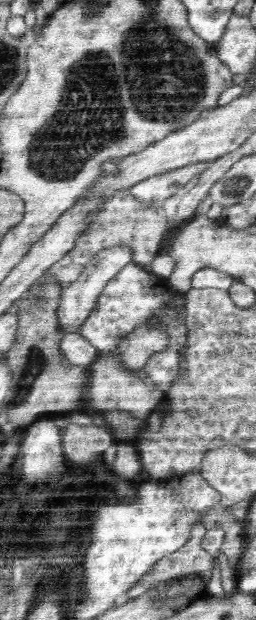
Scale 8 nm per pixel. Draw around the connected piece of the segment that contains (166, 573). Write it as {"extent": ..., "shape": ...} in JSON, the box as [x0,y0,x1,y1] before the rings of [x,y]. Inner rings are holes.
{"extent":[124,521,219,600],"shape":[[[196,521],[191,527],[190,538],[186,544],[160,558],[130,590],[124,594],[124,599],[128,600],[144,594],[152,586],[176,576],[186,576],[199,574],[204,577],[204,582],[208,582],[212,576],[212,568],[219,565],[217,558],[212,558],[204,548],[202,548],[202,539],[206,534],[206,528],[200,521]]]}

